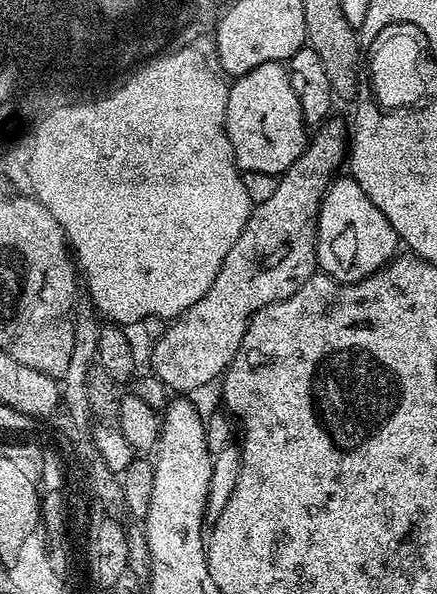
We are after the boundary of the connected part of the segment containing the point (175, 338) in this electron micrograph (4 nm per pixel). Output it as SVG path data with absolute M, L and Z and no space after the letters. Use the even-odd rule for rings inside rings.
M337 117L330 118L328 121L320 124L316 128L317 131L312 132L311 138L308 140L307 146L301 153L301 158L297 159L286 171L281 172L277 184L275 185L275 194L267 201L256 204L253 211L249 215L247 225L243 229L243 233L239 233L239 241L235 241L235 245L231 245L231 253L227 253L227 257L223 257L223 265L219 269L219 273L215 273L215 281L211 281L211 289L207 289L207 293L203 293L203 297L199 301L195 301L195 305L191 305L184 311L182 315L178 315L176 319L168 324L169 327L157 340L153 343L153 352L149 355L149 363L152 374L159 377L159 381L163 381L165 386L173 393L192 393L195 389L199 389L199 385L207 385L208 383L217 383L224 376L226 369L231 365L231 361L235 357L235 353L239 349L239 345L243 341L243 333L247 329L250 319L253 318L255 312L263 309L272 303L283 301L287 297L291 297L291 293L295 293L303 286L310 277L318 270L317 266L317 218L319 217L319 209L321 208L321 199L325 196L325 190L329 188L329 184L333 182L337 171L342 170L343 164L347 159L347 127L337 120Z

